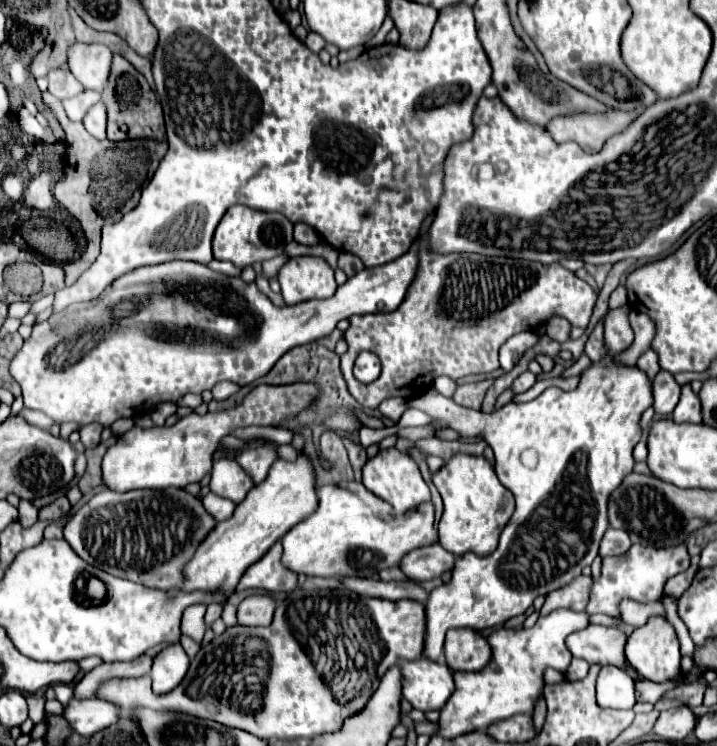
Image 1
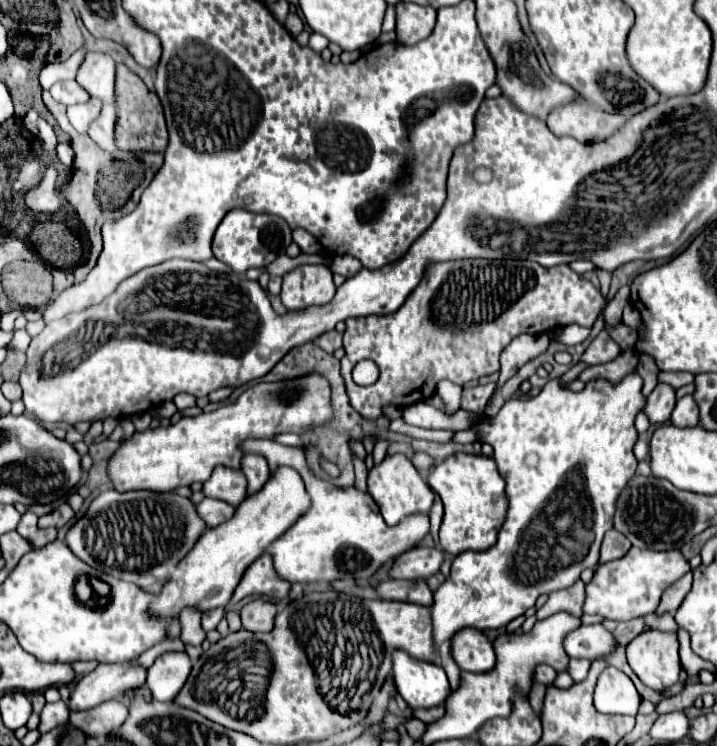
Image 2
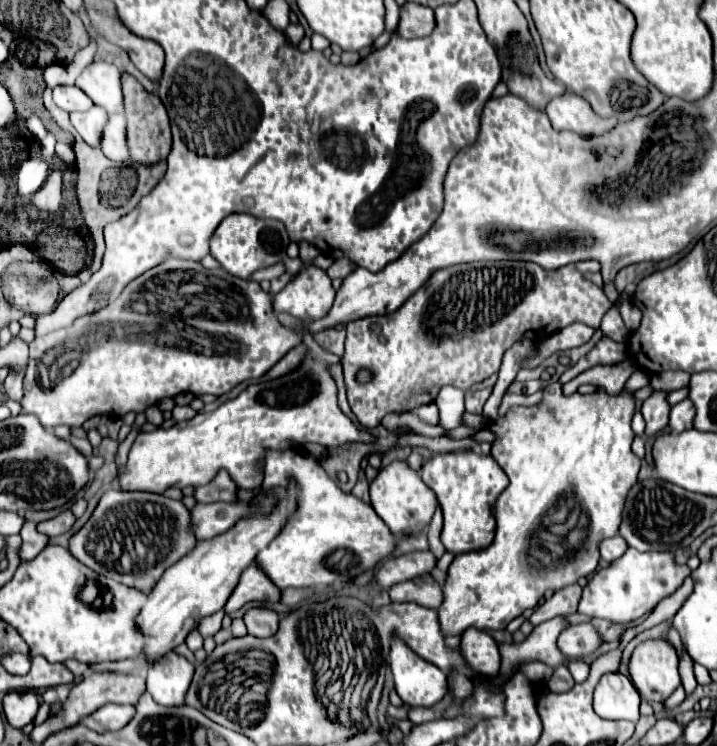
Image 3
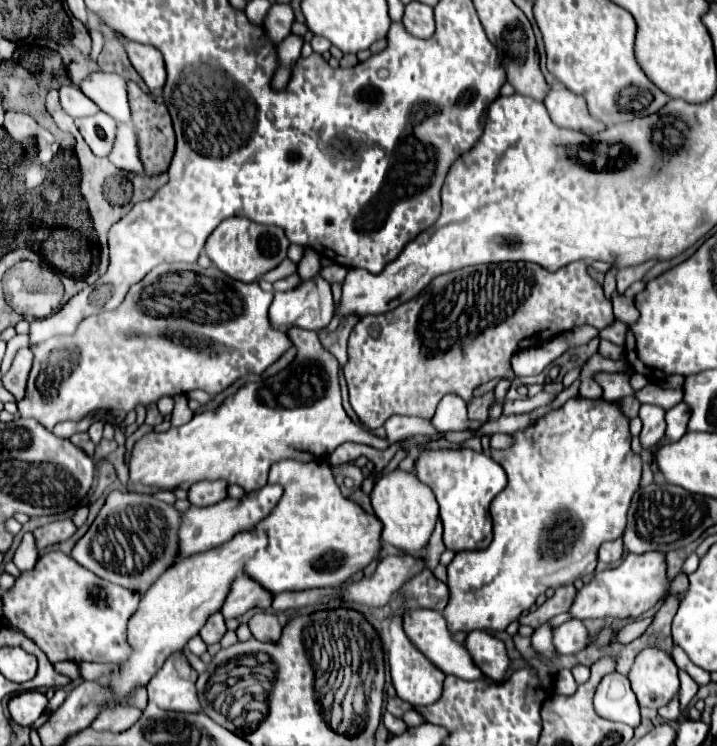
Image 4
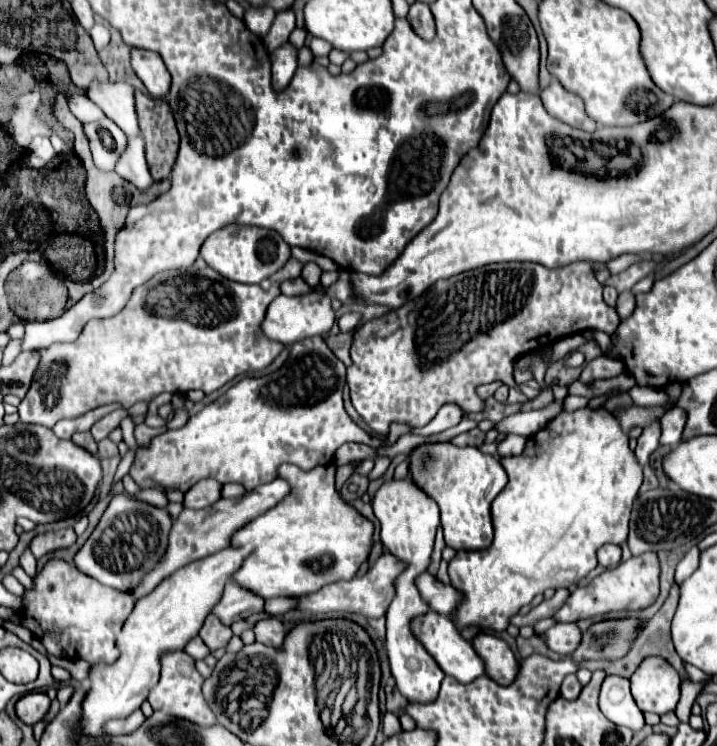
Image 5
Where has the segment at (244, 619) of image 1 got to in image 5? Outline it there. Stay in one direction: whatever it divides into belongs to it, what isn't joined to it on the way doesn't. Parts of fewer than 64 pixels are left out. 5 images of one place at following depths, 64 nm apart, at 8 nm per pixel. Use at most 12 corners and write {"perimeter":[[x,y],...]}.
{"perimeter":[[272,618],[254,624],[256,642],[280,648],[286,630]]}

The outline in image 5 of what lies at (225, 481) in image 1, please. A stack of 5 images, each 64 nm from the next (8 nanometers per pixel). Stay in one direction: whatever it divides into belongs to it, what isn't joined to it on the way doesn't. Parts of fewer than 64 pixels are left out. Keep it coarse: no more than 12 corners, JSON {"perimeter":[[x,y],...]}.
{"perimeter":[[208,478],[184,494],[186,508],[206,508],[222,498],[222,486]]}

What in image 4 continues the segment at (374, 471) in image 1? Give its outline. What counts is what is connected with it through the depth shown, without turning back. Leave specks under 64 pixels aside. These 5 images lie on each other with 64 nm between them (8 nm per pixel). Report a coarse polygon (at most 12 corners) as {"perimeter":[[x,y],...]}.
{"perimeter":[[396,468],[372,488],[384,542],[422,558],[434,492]]}

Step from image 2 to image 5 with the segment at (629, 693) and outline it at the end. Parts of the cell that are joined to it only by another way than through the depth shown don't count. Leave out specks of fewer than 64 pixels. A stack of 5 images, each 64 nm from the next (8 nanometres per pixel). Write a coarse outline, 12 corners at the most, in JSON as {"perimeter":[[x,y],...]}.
{"perimeter":[[606,676],[600,712],[630,730],[644,726],[644,714],[630,694],[630,680]]}

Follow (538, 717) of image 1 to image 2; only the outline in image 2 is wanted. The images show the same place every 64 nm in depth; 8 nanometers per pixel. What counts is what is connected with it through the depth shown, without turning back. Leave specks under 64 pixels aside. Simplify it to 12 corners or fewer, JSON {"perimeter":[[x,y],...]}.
{"perimeter":[[534,683],[529,694],[532,710],[540,716],[547,686]]}

